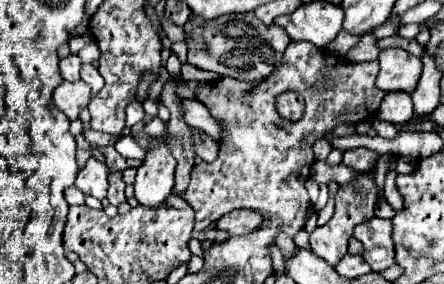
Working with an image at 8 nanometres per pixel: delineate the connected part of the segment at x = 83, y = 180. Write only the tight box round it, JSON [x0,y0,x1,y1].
[74,157,108,199]

